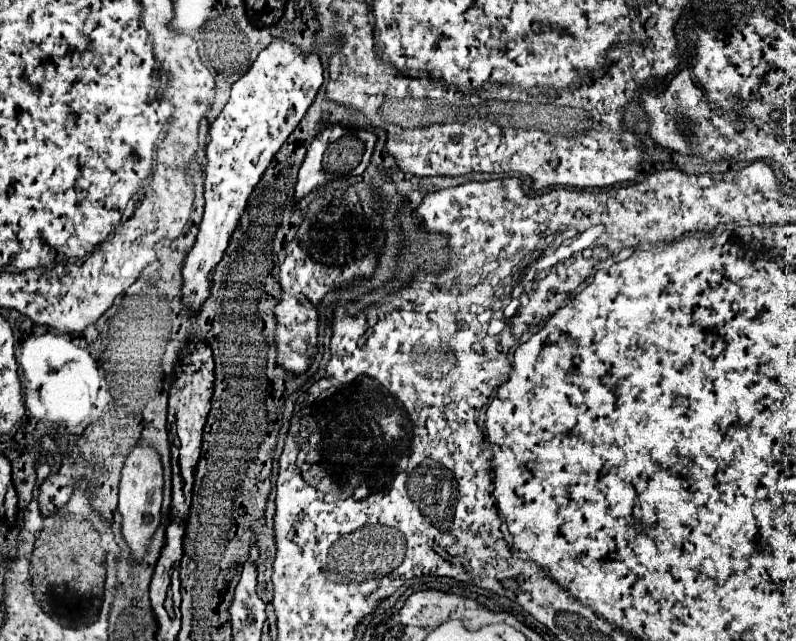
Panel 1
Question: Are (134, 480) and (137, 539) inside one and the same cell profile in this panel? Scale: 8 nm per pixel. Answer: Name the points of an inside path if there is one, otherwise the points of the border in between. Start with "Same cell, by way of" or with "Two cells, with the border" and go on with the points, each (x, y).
Same cell, by way of (133, 507)

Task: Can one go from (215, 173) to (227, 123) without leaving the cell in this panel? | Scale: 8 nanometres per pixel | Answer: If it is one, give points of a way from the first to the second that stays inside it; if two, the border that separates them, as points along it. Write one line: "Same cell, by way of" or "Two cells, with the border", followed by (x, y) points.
Same cell, by way of (214, 159)

